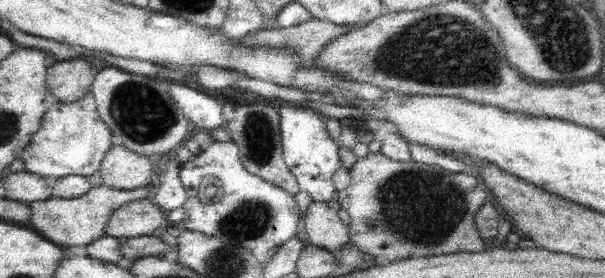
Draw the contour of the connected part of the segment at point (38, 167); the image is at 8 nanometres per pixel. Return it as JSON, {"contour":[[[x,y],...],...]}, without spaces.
{"contour":[[[91,93],[76,103],[56,102],[40,120],[38,129],[21,151],[19,158],[28,173],[58,179],[65,175],[81,175],[87,178],[98,173],[104,154],[113,144],[110,130],[102,121],[96,100]]]}

